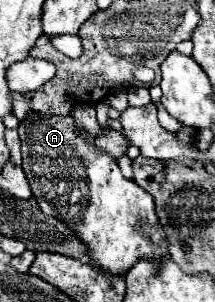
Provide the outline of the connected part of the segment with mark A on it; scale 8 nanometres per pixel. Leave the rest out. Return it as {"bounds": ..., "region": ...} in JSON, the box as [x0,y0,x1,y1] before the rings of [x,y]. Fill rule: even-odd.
{"bounds":[17,111,169,275],"region":[[[29,111],[17,127],[21,137],[23,171],[37,205],[47,215],[69,225],[89,247],[91,259],[105,273],[123,275],[141,257],[169,257],[167,239],[155,215],[153,197],[135,181],[125,179],[117,161],[93,141],[97,135],[75,125],[73,115],[39,115]]]}

